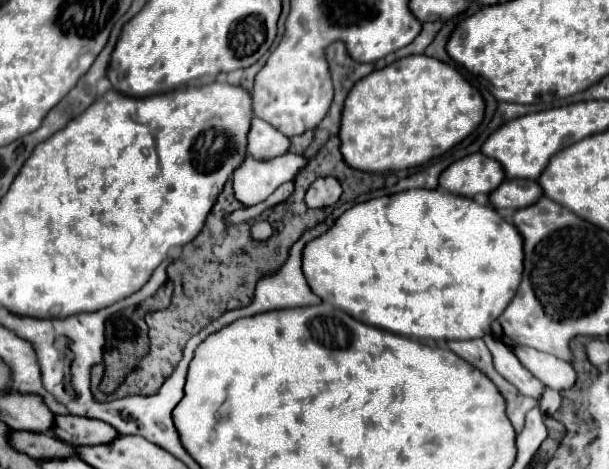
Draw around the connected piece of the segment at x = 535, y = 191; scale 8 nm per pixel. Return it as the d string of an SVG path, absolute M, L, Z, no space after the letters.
M506 179L496 191L488 195L494 209L522 209L536 203L542 197L542 189L532 179Z

